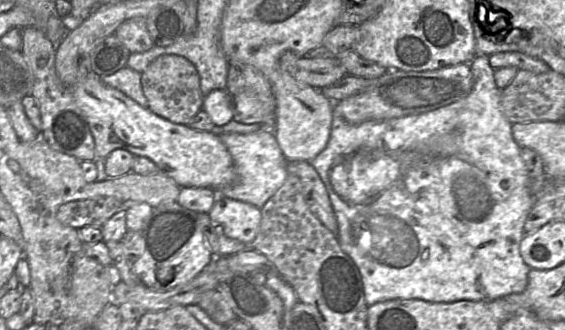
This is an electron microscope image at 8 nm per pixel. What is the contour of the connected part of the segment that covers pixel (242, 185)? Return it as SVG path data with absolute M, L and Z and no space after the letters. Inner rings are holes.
M260 128L249 134L218 134L231 154L236 171L233 184L215 190L220 197L246 202L261 209L266 202L284 185L289 173L288 160L281 151L274 132Z

